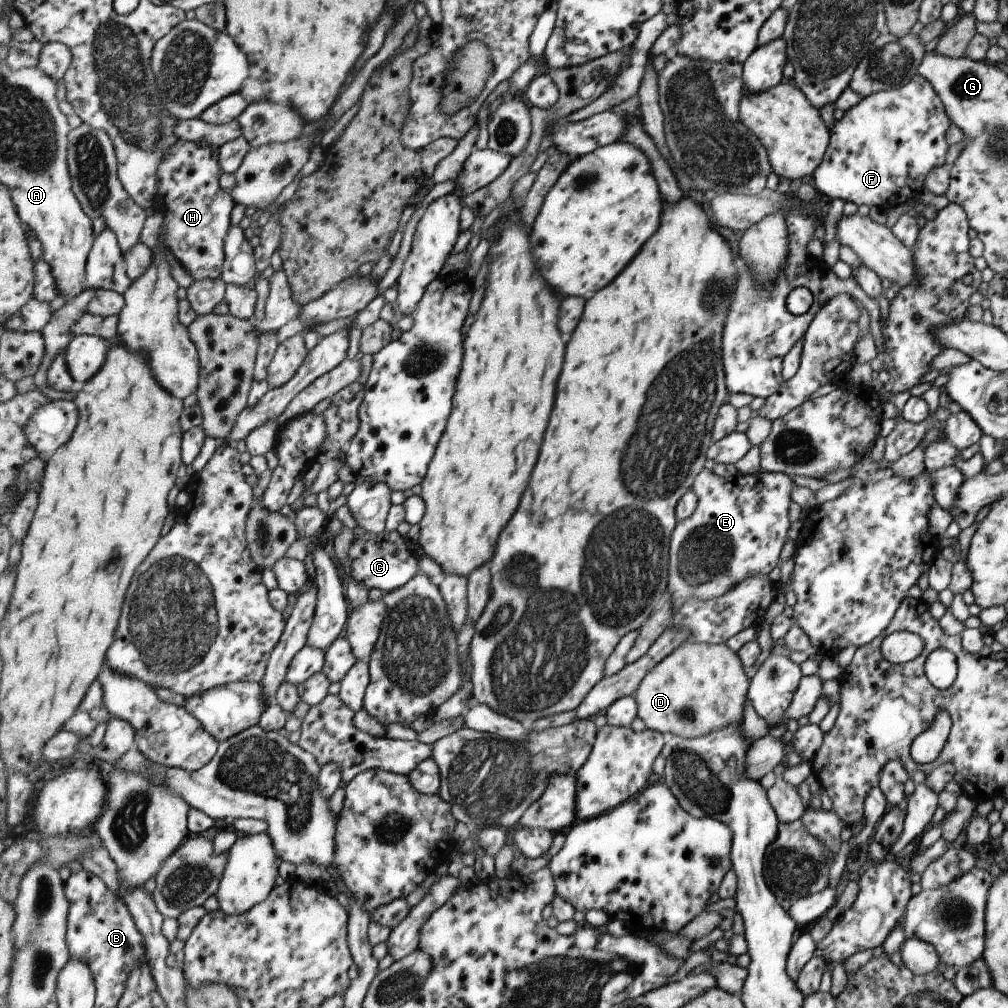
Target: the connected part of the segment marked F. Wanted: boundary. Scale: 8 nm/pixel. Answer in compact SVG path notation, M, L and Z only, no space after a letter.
M917 74L913 75L909 82L903 83L900 87L893 89L874 92L869 96L863 97L856 105L845 111L844 116L835 121L833 128L828 131L828 145L825 149L824 156L817 168L812 172L812 179L814 188L822 196L825 201L840 198L844 202L853 202L859 206L876 206L880 209L887 209L890 205L904 204L911 200L917 199L917 192L921 190L924 184L924 176L933 168L943 165L945 158L945 151L948 145L945 143L945 130L950 124L950 120L945 114L944 108L940 102L940 98L935 94L933 87L923 78Z

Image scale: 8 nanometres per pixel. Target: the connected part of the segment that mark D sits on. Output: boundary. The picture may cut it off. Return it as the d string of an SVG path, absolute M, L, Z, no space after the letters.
M689 640L644 676L635 698L638 702L638 717L645 722L647 728L692 739L745 722L745 714L749 714L748 690L749 670L745 670L744 663L740 662L737 650L730 650L725 643L712 645Z

